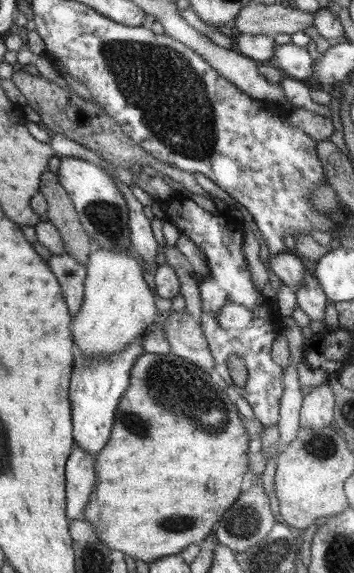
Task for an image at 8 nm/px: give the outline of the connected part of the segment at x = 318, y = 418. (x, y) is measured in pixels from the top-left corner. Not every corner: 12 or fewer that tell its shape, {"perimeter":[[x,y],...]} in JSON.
{"perimeter":[[327,380],[303,397],[300,428],[333,424],[334,392]]}

